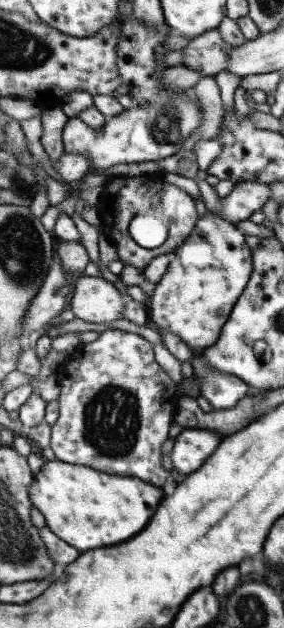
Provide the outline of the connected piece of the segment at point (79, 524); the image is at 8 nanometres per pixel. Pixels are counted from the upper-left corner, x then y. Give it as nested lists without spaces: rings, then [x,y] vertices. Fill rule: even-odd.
[[[47,461],[35,475],[30,487],[33,505],[48,521],[48,527],[80,551],[116,545],[140,533],[156,513],[164,491],[136,477],[118,477],[96,471],[86,465],[68,465],[64,461]]]

